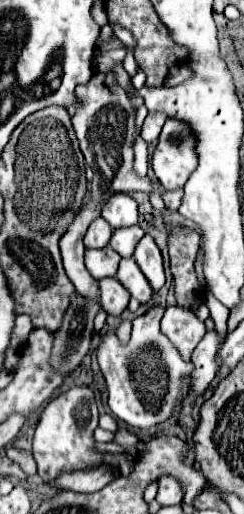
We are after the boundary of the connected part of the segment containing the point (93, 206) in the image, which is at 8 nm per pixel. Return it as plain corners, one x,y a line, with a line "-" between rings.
94,73
88,85
80,85
76,89
76,95
80,97
80,103
76,105
76,113
72,117
72,125
76,129
78,141
80,141
80,151
86,159
86,165
94,169
94,179
90,185
90,201
78,209
74,221
66,227
64,235
60,237
60,251
62,251
62,261
68,279
74,283
76,293
84,297
98,299
98,285
96,279
86,271
84,267
84,233
88,225
100,217
102,205
116,193
132,193
132,191
150,191
150,179
136,177
132,171
134,163
134,117
136,109
130,101
130,95
114,81
112,73

